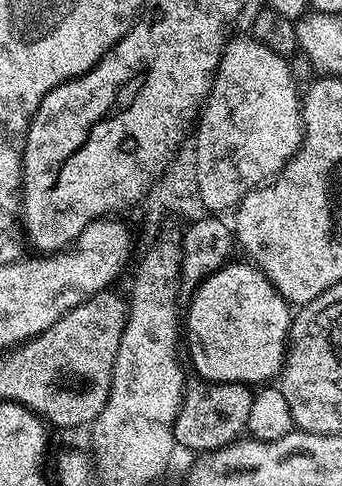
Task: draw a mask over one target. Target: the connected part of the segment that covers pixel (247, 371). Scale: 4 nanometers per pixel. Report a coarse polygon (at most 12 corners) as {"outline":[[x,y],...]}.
{"outline":[[228,262],[185,308],[185,356],[212,384],[282,373],[292,305]]}

